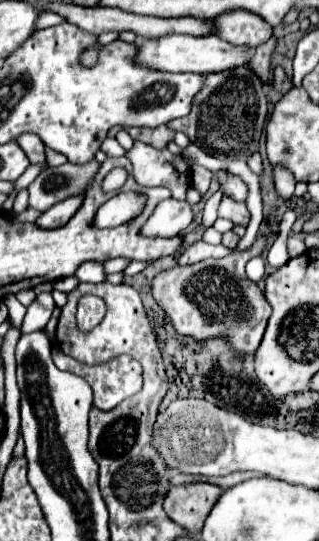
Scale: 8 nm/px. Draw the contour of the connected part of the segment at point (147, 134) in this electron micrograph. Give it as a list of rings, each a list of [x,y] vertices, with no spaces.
[[[131,126],[131,128],[127,128],[127,132],[131,134],[133,140],[141,140],[141,142],[153,146],[153,148],[165,148],[167,142],[175,134],[167,126],[159,126],[159,128],[139,128],[139,126]]]

